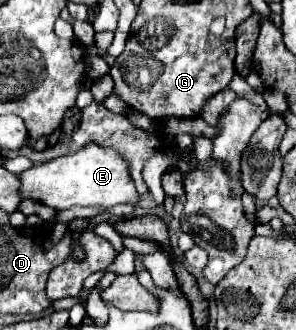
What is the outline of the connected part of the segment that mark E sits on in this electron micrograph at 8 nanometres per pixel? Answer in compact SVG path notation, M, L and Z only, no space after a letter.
M87 144L77 154L61 156L45 164L33 166L31 170L19 174L23 198L39 200L55 210L67 210L71 206L103 206L105 210L117 204L139 204L139 194L135 190L129 160L111 146Z

